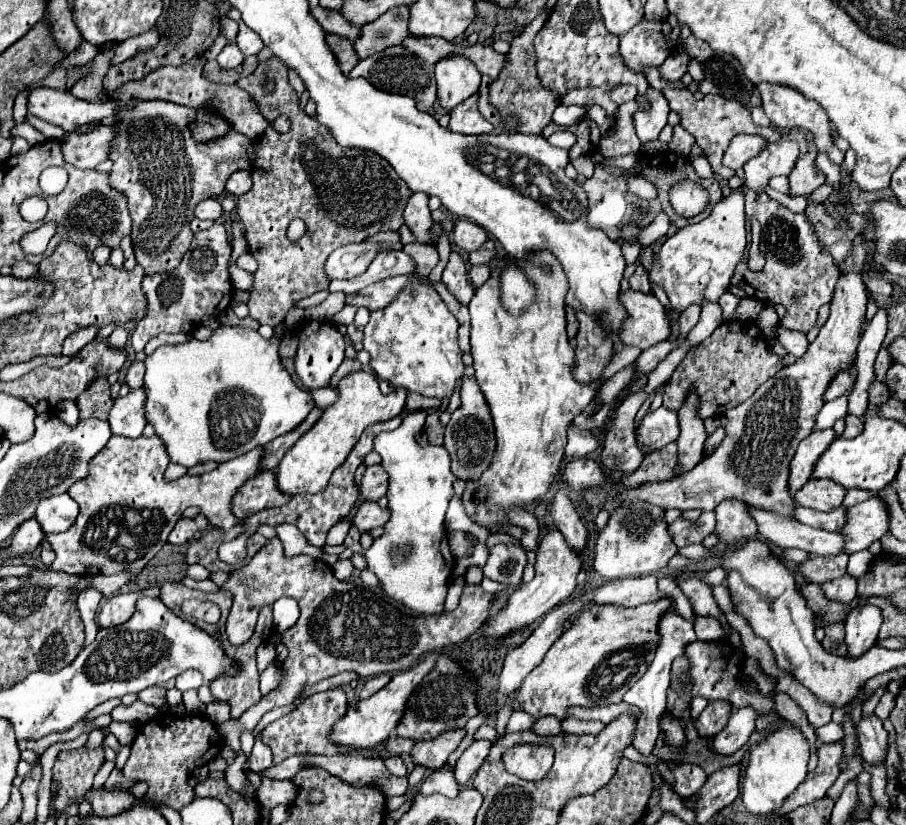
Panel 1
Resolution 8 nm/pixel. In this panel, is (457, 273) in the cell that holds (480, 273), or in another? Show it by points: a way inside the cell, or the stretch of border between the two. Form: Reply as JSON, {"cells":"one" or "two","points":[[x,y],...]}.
{"cells":"two","points":[[469,266],[468,278],[469,281],[473,284],[473,287],[476,288]]}

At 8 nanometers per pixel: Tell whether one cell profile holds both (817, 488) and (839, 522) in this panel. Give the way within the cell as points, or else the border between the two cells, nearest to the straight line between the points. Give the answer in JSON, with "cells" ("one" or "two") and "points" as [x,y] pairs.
{"cells":"two","points":[[798,504],[801,507],[808,507],[822,512],[834,511],[843,504]]}

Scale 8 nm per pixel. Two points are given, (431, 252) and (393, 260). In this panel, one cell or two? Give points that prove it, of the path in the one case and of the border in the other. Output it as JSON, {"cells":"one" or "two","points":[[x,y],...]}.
{"cells":"two","points":[[402,250],[410,258],[413,258],[413,261],[415,261],[415,272]]}

